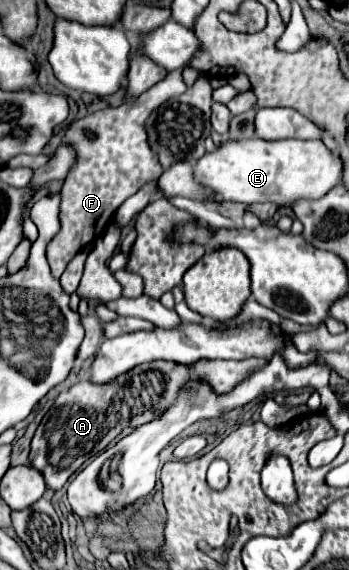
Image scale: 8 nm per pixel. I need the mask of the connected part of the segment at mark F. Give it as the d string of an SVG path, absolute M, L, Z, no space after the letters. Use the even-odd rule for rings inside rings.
M182 69L178 71L170 71L162 81L158 81L152 89L148 89L146 93L142 93L138 99L134 101L126 101L122 103L120 107L106 107L102 111L96 111L96 113L90 113L82 119L76 119L70 123L70 127L66 129L64 137L62 137L62 143L60 145L68 145L76 151L76 161L74 161L74 167L70 167L70 175L66 175L66 181L62 185L62 191L60 191L60 231L54 235L54 239L50 241L50 245L46 247L46 257L48 257L48 263L50 263L50 269L52 269L52 275L58 279L66 265L70 263L70 259L82 249L86 247L88 243L94 243L104 231L106 227L110 225L116 209L130 197L134 195L144 183L152 181L152 179L158 179L162 175L162 165L158 161L158 153L154 153L148 145L148 137L146 137L146 117L150 117L150 113L166 103L170 97L178 97L180 93L186 91L186 83L182 81ZM84 129L92 129L96 133L96 139L94 141L88 141L84 137Z

